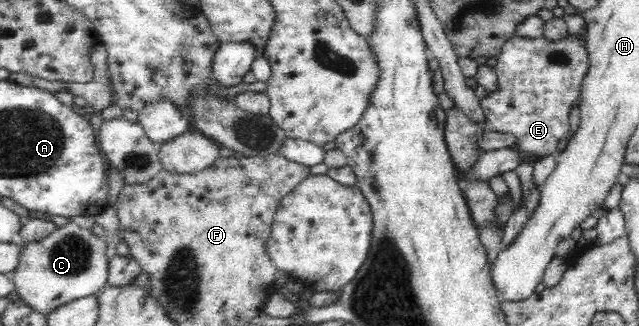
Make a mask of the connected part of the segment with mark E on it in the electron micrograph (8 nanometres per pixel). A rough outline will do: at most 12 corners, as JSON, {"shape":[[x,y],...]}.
{"shape":[[516,35],[481,99],[488,127],[541,157],[569,135],[584,39]]}

